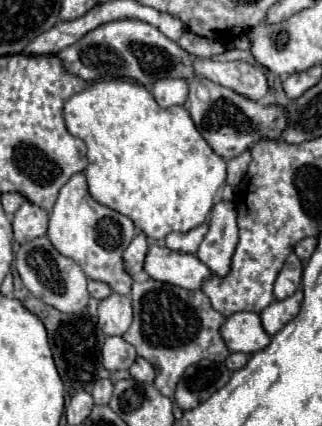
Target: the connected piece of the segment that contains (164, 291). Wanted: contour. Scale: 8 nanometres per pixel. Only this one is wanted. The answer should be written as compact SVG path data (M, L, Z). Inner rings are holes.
M147 278L147 280L137 280L133 284L131 300L133 300L133 324L123 334L123 340L133 344L137 354L153 364L153 368L157 370L155 388L159 388L159 392L163 396L173 398L179 378L191 364L205 360L205 358L211 362L223 362L231 354L221 336L221 326L225 322L225 316L211 308L211 302L207 300L207 296L201 290L185 290L179 286L171 286L171 284Z

